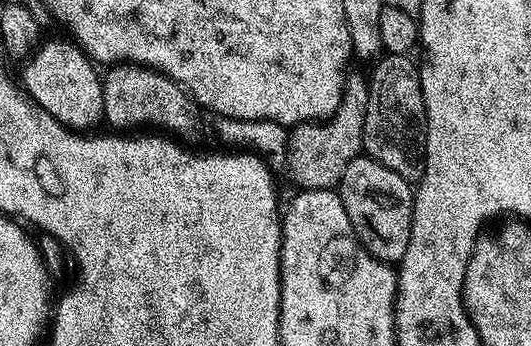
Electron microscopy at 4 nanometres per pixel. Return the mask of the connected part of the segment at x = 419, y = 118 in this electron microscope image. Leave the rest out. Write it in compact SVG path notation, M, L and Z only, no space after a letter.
M384 54L374 64L376 67L369 71L369 105L365 109L363 151L385 165L385 169L393 169L397 177L415 185L423 178L425 169L427 110L419 67L413 60L411 55Z

